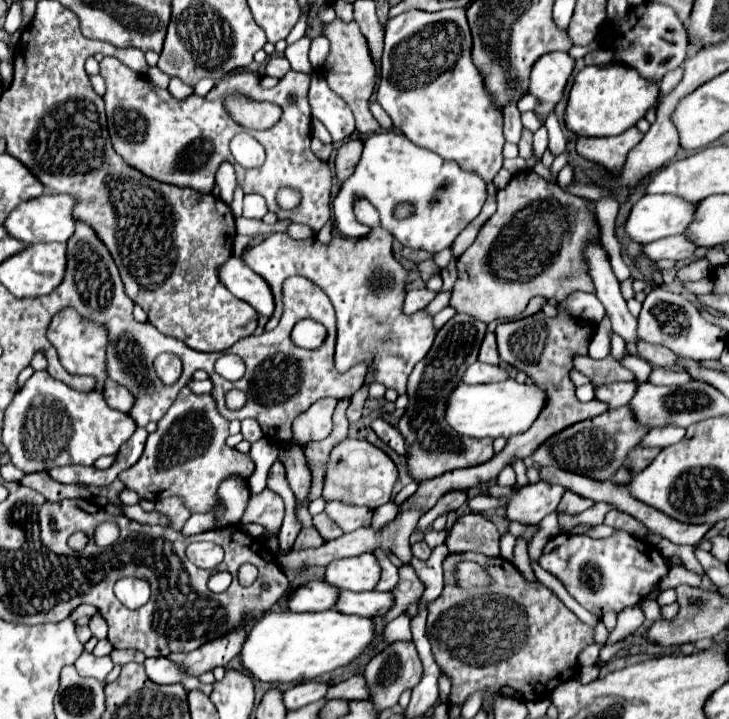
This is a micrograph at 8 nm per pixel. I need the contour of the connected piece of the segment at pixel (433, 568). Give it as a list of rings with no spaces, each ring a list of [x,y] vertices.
[[[438,546],[432,550],[432,556],[426,560],[426,562],[420,562],[420,560],[412,560],[412,568],[416,570],[418,578],[426,584],[426,590],[424,590],[424,604],[430,604],[432,600],[436,600],[436,596],[440,594],[442,590],[442,560],[448,556],[448,548]]]

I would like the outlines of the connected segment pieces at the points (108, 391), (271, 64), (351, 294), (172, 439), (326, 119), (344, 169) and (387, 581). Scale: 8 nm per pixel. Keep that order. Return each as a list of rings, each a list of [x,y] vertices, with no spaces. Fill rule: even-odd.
[[[106,380],[106,388],[104,388],[104,396],[106,396],[106,402],[120,410],[120,412],[128,412],[134,404],[132,400],[132,394],[128,390],[124,390],[124,386],[116,384],[114,380]]]
[[[285,56],[272,57],[268,60],[264,72],[266,76],[274,76],[274,78],[282,78],[286,72],[290,72],[290,62]]]
[[[372,226],[372,232],[356,242],[336,236],[330,246],[314,238],[294,240],[288,234],[276,232],[244,250],[240,258],[266,280],[274,294],[276,308],[264,330],[274,330],[282,316],[282,282],[292,274],[300,274],[320,286],[334,306],[338,333],[334,355],[336,368],[346,372],[354,364],[366,362],[368,382],[382,382],[386,388],[404,394],[412,368],[428,354],[436,332],[432,316],[424,310],[412,316],[402,312],[408,274],[392,254],[392,240],[394,236],[380,226]]]
[[[186,386],[158,422],[158,430],[148,436],[142,458],[132,468],[120,472],[118,478],[140,498],[158,502],[162,496],[180,496],[190,512],[210,512],[220,506],[218,486],[224,478],[240,476],[248,480],[254,472],[250,454],[226,446],[224,440],[228,436],[228,420],[218,414],[212,396],[194,394]]]
[[[318,73],[311,75],[308,101],[312,116],[328,128],[332,144],[350,138],[350,134],[354,132],[352,110],[338,94],[328,88],[326,80]]]
[[[350,140],[350,142],[346,142],[338,148],[334,166],[336,166],[336,176],[338,176],[340,182],[344,182],[348,176],[352,176],[352,172],[356,168],[356,162],[360,160],[362,149],[362,140]]]
[[[376,548],[374,556],[376,556],[376,560],[380,564],[380,572],[382,572],[374,590],[378,590],[378,592],[392,590],[396,586],[396,582],[398,582],[398,568],[392,566],[392,562],[388,560],[387,554],[381,548]]]

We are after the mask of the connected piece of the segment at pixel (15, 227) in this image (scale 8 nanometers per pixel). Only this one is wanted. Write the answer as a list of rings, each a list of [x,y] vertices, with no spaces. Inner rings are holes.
[[[40,194],[38,198],[26,200],[24,204],[16,206],[8,220],[4,220],[4,228],[8,236],[24,242],[24,244],[36,244],[36,242],[66,242],[74,234],[74,218],[72,218],[72,206],[74,198],[68,194]]]

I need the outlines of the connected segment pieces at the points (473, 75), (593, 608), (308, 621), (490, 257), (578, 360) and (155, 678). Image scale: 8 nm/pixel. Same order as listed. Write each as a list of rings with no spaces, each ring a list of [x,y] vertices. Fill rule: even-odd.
[[[464,8],[440,10],[434,14],[408,10],[386,24],[386,42],[382,56],[382,78],[378,84],[378,102],[402,134],[422,148],[430,148],[446,160],[458,162],[464,170],[476,170],[490,182],[502,168],[502,108],[488,92],[482,72],[472,62],[472,34]]]
[[[616,530],[612,536],[602,540],[574,534],[558,534],[550,538],[544,546],[540,566],[556,576],[578,604],[598,616],[604,612],[620,614],[624,608],[638,604],[662,582],[662,578],[670,570],[668,562],[656,546],[624,530]]]
[[[334,608],[302,614],[266,612],[248,632],[240,650],[240,662],[244,672],[258,682],[298,684],[350,664],[354,658],[358,658],[358,654],[370,648],[372,634],[374,626],[370,618],[344,616]]]
[[[522,170],[514,174],[508,186],[498,190],[498,210],[494,218],[484,224],[474,244],[456,260],[458,280],[454,282],[452,288],[450,306],[458,314],[470,314],[490,324],[492,320],[498,318],[518,316],[534,296],[544,296],[546,300],[554,298],[562,302],[568,294],[576,290],[594,292],[592,278],[588,276],[588,268],[582,258],[584,238],[588,236],[588,232],[594,232],[594,230],[586,230],[592,226],[592,218],[588,220],[592,210],[594,204],[560,190],[542,176],[536,176],[532,170]]]
[[[574,356],[574,370],[586,374],[594,386],[610,384],[610,382],[632,382],[634,374],[620,366],[620,362],[614,356],[606,356],[604,360],[592,360],[590,356]]]
[[[146,658],[144,662],[146,674],[152,682],[156,684],[182,684],[184,688],[200,688],[206,695],[210,695],[213,690],[210,684],[200,684],[194,676],[184,674],[182,666],[172,662],[170,658]],[[180,672],[180,674],[178,674]],[[184,674],[184,676],[182,676]]]

